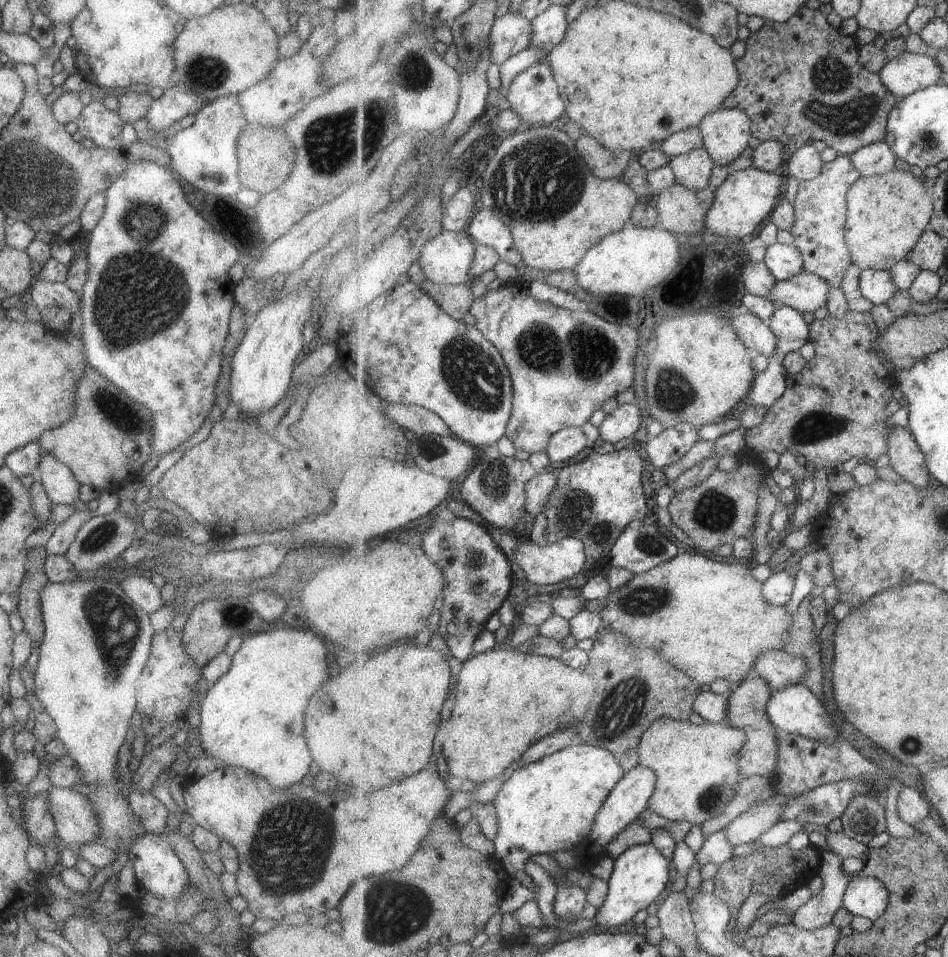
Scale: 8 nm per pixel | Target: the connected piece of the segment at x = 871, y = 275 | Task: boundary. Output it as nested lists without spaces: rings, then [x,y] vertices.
[[[864,269],[859,276],[859,287],[863,297],[873,305],[888,304],[895,294],[899,292],[899,286],[895,284],[891,270]]]

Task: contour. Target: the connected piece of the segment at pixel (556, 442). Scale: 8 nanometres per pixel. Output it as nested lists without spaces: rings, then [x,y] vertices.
[[[565,427],[551,437],[547,454],[553,463],[567,462],[589,446],[592,445],[582,427]]]

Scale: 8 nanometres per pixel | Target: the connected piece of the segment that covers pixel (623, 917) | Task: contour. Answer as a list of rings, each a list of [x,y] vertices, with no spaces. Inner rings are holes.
[[[648,842],[635,844],[623,849],[615,859],[615,868],[609,880],[609,889],[605,901],[596,912],[596,924],[603,928],[613,928],[629,922],[643,908],[653,904],[661,893],[666,892],[670,878],[673,876],[673,864],[659,848]]]

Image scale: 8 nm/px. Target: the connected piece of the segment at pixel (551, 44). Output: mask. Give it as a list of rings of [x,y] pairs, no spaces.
[[[552,4],[545,12],[532,20],[533,40],[531,48],[542,51],[546,57],[555,50],[560,42],[565,40],[569,20],[567,20],[568,6]]]

